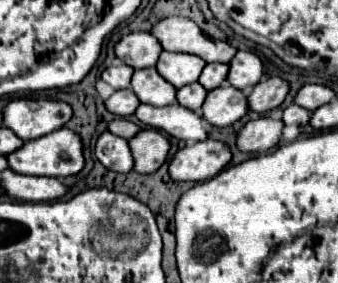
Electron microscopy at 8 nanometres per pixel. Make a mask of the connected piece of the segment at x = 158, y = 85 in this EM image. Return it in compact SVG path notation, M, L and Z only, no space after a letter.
M153 67L135 71L133 79L131 79L131 89L139 97L139 101L147 103L147 105L163 107L163 105L175 103L177 89L171 87L169 81L159 77L157 69L153 69Z

